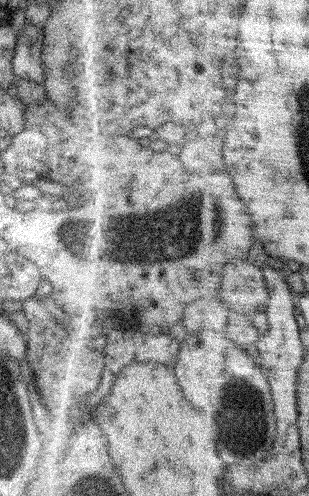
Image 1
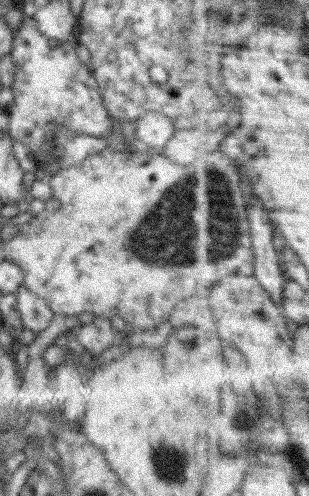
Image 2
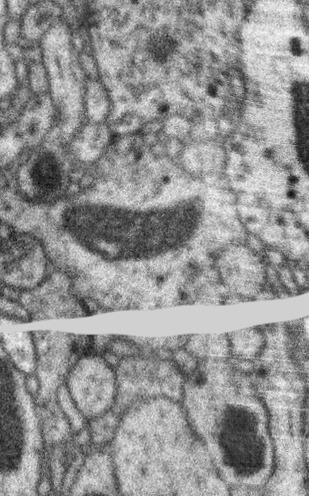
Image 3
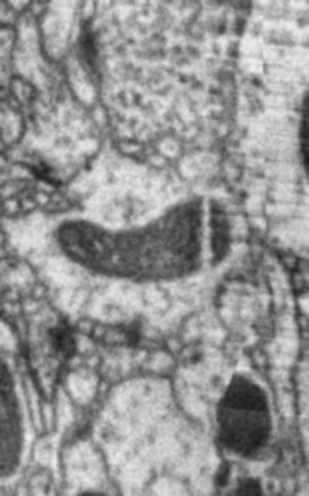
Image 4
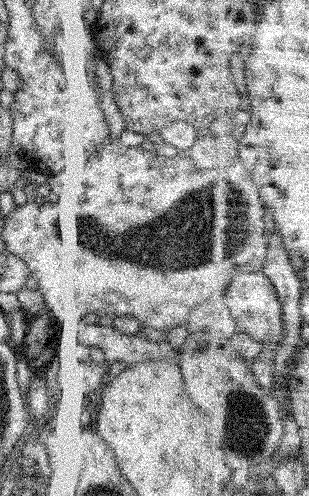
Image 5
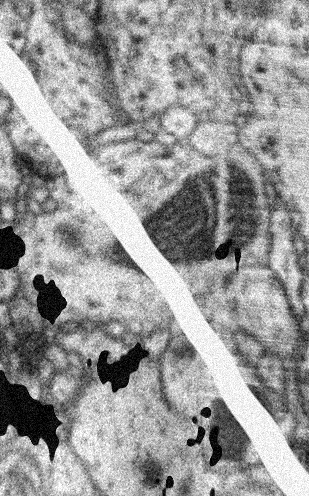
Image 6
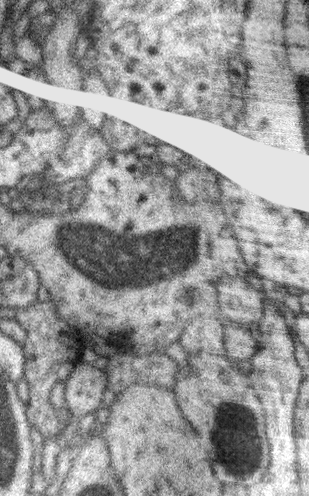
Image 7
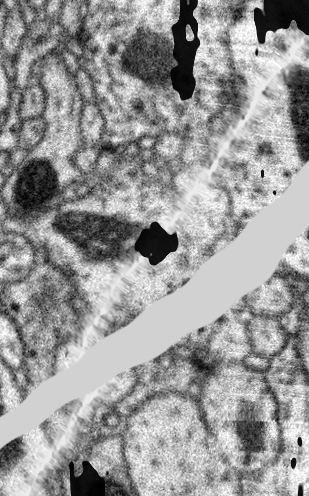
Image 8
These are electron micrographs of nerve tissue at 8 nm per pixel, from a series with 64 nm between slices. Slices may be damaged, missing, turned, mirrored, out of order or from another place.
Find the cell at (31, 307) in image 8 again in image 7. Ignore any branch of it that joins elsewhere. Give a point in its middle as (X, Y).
(52, 349)

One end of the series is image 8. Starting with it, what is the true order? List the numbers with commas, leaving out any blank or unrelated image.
8, 3, 7, 1, 4, 5, 6, 2

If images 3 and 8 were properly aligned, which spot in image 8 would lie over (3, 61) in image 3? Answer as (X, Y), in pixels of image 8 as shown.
(0, 82)

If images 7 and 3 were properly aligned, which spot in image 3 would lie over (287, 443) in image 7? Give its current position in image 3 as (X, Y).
(293, 443)

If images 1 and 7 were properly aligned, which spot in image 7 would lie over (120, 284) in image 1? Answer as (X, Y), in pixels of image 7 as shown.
(115, 310)

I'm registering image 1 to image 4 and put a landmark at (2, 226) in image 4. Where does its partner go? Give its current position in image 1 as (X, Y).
(3, 225)

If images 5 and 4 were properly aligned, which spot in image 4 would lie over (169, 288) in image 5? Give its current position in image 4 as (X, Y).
(160, 296)

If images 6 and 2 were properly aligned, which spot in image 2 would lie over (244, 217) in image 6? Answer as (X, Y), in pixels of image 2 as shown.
(224, 229)

